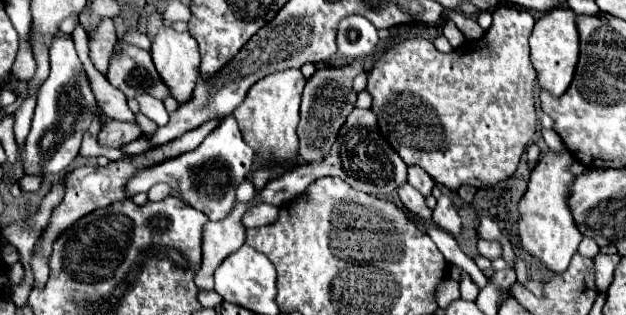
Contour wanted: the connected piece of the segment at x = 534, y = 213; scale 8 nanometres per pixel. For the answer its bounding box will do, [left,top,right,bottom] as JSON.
[519,152,581,274]

